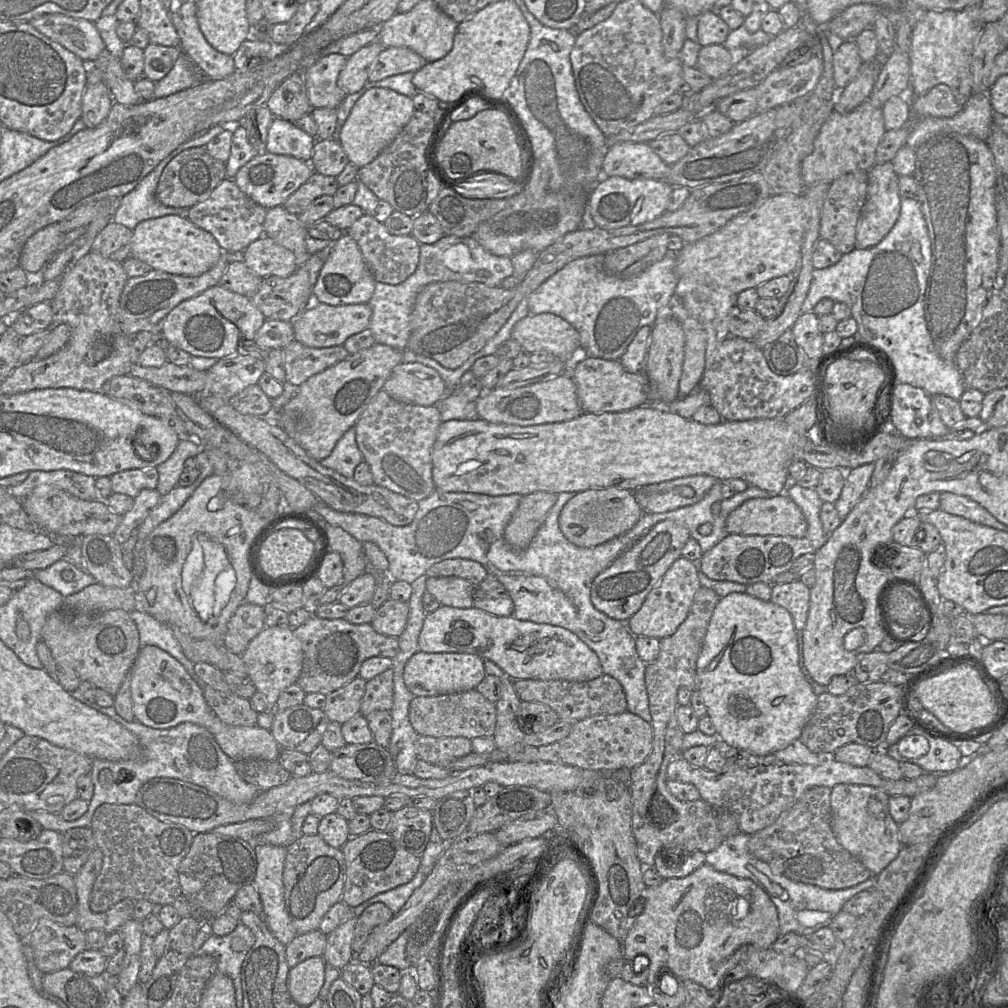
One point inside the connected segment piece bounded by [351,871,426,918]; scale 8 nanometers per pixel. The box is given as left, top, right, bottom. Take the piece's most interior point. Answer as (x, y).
(394, 899)

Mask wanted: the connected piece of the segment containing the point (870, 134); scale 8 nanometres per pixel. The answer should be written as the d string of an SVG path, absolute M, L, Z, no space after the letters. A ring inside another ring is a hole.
M869 100L848 113L834 110L822 125L814 141L813 152L802 162L801 174L805 189L820 182L831 184L849 172L870 171L876 163L876 149L885 132L882 107L874 106Z

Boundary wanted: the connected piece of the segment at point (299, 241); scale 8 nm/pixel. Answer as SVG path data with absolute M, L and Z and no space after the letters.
M283 205L267 210L264 221L264 236L292 251L297 259L297 267L310 256L306 247L308 228L298 216L288 212Z

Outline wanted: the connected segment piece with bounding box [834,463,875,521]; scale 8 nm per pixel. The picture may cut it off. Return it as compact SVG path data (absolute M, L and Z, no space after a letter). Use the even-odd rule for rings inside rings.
M865 464L846 472L841 494L834 506L843 521L869 488L874 464Z

